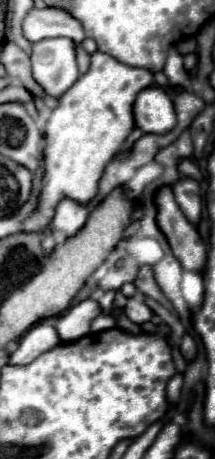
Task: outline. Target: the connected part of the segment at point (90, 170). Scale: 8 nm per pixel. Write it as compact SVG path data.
M101 51L91 55L91 67L81 75L67 93L59 97L57 107L45 125L43 139L43 163L45 173L39 183L37 207L31 219L43 219L45 225L23 229L25 233L45 233L45 227L55 215L55 207L63 199L89 205L97 195L97 183L105 171L105 165L119 153L127 133L133 129L131 105L137 93L153 83L153 73L147 69L127 67Z

